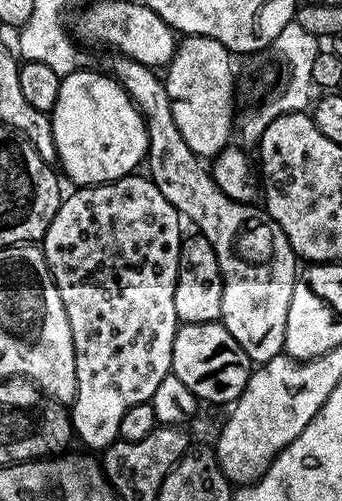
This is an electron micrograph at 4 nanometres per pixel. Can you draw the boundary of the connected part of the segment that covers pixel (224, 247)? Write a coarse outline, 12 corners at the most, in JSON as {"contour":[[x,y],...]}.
{"contour":[[160,73],[110,75],[147,122],[146,175],[217,254],[221,322],[256,365],[283,352],[297,257],[219,189]]}

